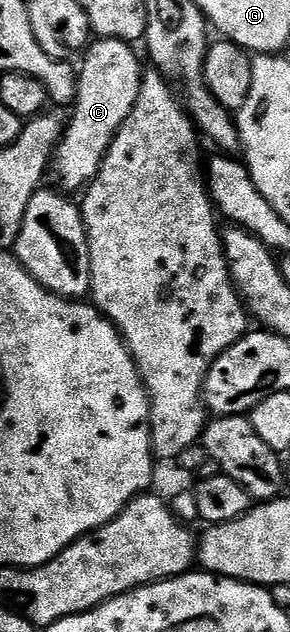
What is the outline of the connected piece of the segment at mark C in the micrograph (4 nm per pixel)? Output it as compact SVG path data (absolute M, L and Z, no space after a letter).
M98 37L81 56L82 67L80 63L77 68L78 93L72 104L74 116L65 124L62 142L56 148L56 167L58 163L61 186L67 192L74 193L77 187L85 188L94 180L120 125L124 125L132 105L136 105L144 66L130 47L133 46L125 39Z

